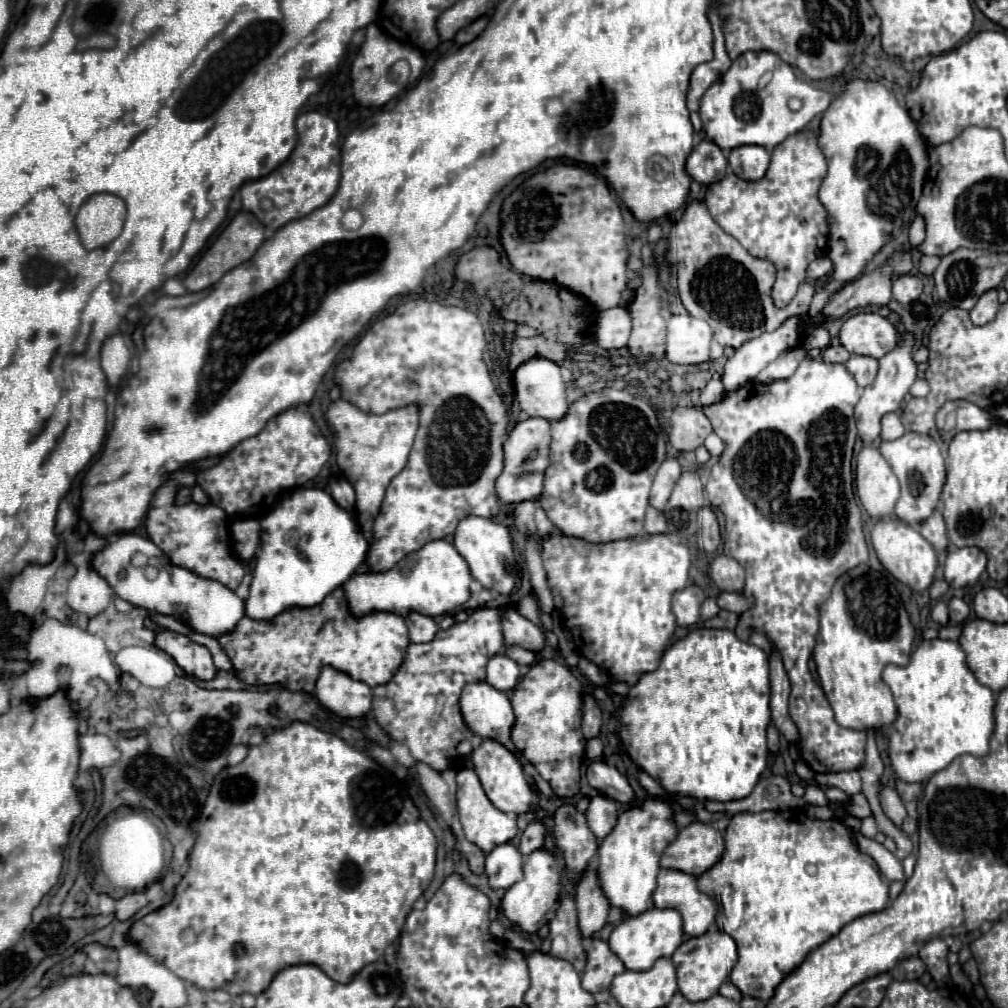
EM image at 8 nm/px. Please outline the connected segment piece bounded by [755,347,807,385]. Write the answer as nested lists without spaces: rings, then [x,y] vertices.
[[[793,347],[785,353],[781,353],[773,363],[769,363],[757,377],[755,381],[761,383],[761,385],[769,385],[773,381],[781,381],[781,379],[789,379],[797,365],[801,363],[801,359],[807,355],[807,351],[803,347]]]

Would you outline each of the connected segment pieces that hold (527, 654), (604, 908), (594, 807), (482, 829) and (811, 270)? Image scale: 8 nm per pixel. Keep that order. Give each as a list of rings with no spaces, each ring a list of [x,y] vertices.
[[[507,647],[505,649],[505,655],[507,657],[511,657],[513,661],[517,661],[519,665],[531,665],[535,659],[537,659],[537,655],[533,653],[533,651],[527,651],[527,649],[521,649],[521,647]]]
[[[585,869],[575,885],[575,903],[579,911],[579,929],[585,937],[597,933],[609,915],[609,899],[605,897],[595,869]]]
[[[595,795],[589,801],[589,809],[585,811],[589,829],[595,833],[597,839],[605,839],[613,825],[617,823],[617,803],[607,795]]]
[[[465,767],[465,769],[459,769],[457,771],[457,813],[459,813],[459,821],[461,821],[461,827],[463,827],[463,833],[465,837],[479,845],[485,853],[493,851],[495,847],[503,845],[503,843],[509,843],[515,835],[517,835],[517,823],[515,823],[515,815],[511,813],[503,813],[499,811],[485,795],[481,783],[479,783],[479,777],[475,775],[473,769]]]
[[[821,257],[821,259],[813,261],[813,263],[807,267],[807,277],[809,277],[809,279],[821,279],[821,277],[825,277],[829,271],[831,271],[831,259],[829,259],[829,257]]]

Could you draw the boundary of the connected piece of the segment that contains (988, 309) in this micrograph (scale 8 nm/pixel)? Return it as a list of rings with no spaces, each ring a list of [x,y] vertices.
[[[989,289],[987,293],[983,293],[977,301],[977,305],[971,309],[971,321],[975,325],[985,325],[989,321],[995,319],[999,309],[999,301],[997,301],[997,289]]]

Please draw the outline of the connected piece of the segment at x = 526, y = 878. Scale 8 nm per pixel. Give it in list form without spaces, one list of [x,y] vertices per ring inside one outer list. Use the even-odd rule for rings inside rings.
[[[535,849],[523,865],[523,879],[513,883],[507,893],[501,899],[501,911],[503,915],[513,921],[521,931],[525,933],[537,933],[541,925],[549,923],[555,917],[555,911],[561,903],[561,893],[563,893],[563,869],[557,863],[557,857],[549,853],[547,849]]]

